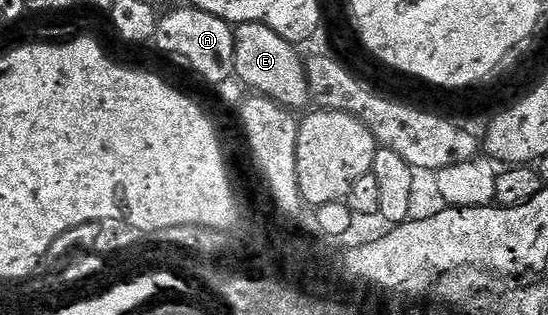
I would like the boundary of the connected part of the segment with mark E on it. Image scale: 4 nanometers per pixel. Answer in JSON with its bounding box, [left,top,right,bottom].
[235,24,310,110]

